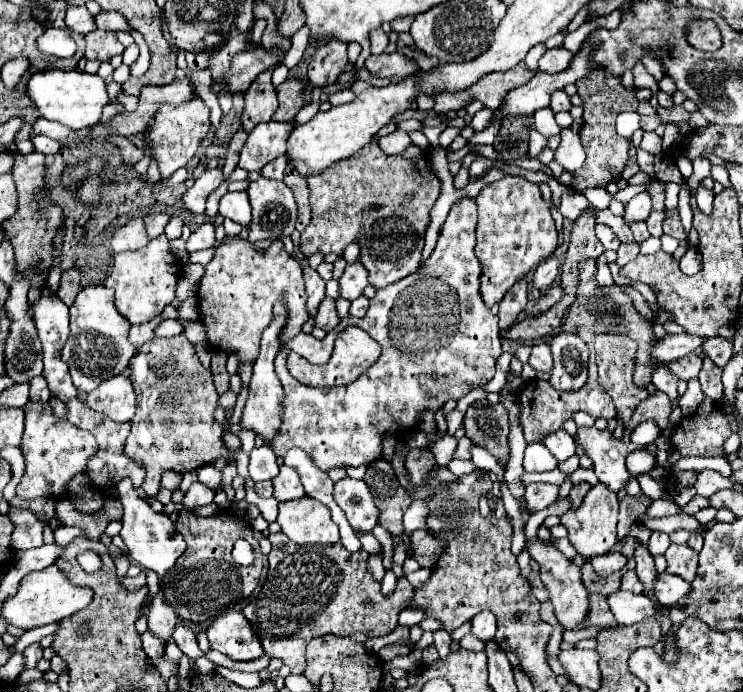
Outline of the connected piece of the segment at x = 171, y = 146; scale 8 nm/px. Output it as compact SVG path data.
M194 97L192 101L184 103L184 105L162 105L160 111L156 113L156 123L150 131L146 131L146 143L150 153L156 155L158 159L158 167L160 167L160 175L162 179L168 179L176 169L184 167L196 153L200 141L206 137L208 129L210 129L210 109L206 107L206 103L200 97Z

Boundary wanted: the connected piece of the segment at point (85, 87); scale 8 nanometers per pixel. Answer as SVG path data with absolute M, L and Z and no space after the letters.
M60 69L34 73L28 83L28 97L34 101L36 109L42 113L44 119L62 123L70 129L98 125L104 105L110 103L106 83L100 75L88 75L82 71L60 71Z

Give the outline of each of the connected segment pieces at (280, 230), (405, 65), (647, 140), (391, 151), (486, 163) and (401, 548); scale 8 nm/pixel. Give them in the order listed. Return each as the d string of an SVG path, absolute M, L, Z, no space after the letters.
M260 177L248 187L252 205L252 229L248 241L255 243L268 237L292 235L296 225L296 201L284 181Z
M394 51L390 55L382 53L382 55L370 55L366 59L366 69L376 75L376 77L406 77L406 75L414 75L418 71L418 65L406 57L400 51Z
M652 131L652 133L644 133L642 137L642 145L644 151L648 151L650 155L658 155L662 151L662 139Z
M396 129L394 133L378 139L380 149L382 149L384 153L388 153L388 155L398 155L398 153L402 153L410 143L412 143L412 141L410 141L408 131L402 131L402 129Z
M478 155L472 162L469 168L470 176L480 177L485 174L485 172L492 167L492 160Z
M394 536L394 555L393 561L399 565L403 565L407 558L406 547L402 539L398 536Z

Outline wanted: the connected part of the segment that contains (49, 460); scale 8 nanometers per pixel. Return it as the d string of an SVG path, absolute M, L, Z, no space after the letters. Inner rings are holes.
M28 401L24 407L26 413L26 431L22 437L22 453L24 453L24 461L26 461L26 473L16 489L16 495L22 499L36 499L36 497L52 497L52 499L64 499L66 497L66 483L78 475L84 473L88 459L96 453L98 445L96 439L92 437L92 433L82 431L78 427L74 427L70 421L60 421L54 417L50 403L32 403Z

